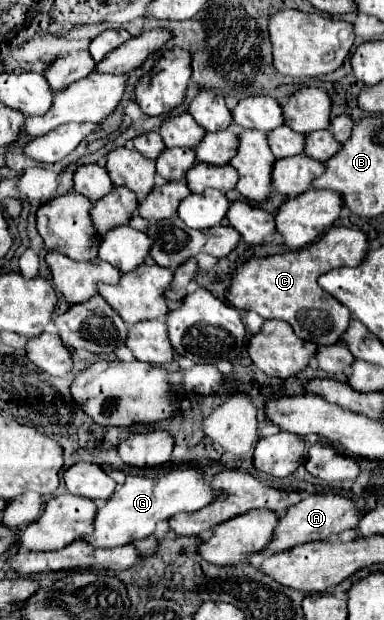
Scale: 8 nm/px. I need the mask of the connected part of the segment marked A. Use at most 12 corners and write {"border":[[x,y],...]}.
{"border":[[314,493],[286,511],[264,553],[354,529],[350,497]]}

